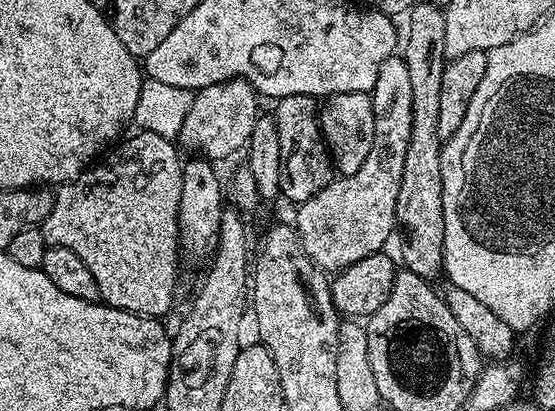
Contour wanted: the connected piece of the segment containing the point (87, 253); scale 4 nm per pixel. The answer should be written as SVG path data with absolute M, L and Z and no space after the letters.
M138 130L136 134L130 139L128 137L122 138L104 158L82 171L78 179L72 179L70 183L60 184L53 196L51 213L39 226L48 246L71 249L71 253L77 254L87 264L87 269L91 269L91 277L95 277L95 282L99 285L100 302L104 303L105 306L130 311L136 315L165 317L165 314L172 309L173 298L177 295L177 255L179 256L181 251L181 230L177 218L179 217L179 193L183 193L183 173L181 172L183 159L177 156L179 147L174 140L164 139L158 133L142 130Z

